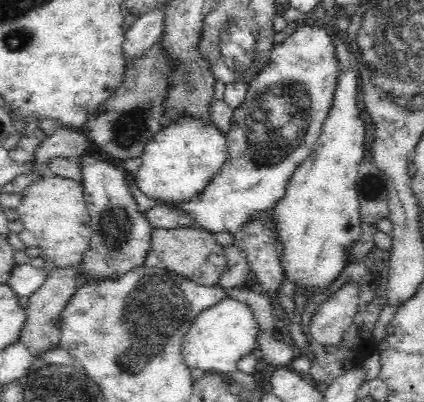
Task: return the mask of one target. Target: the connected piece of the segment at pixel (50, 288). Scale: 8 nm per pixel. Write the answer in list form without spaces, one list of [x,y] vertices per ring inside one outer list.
[[[55,267],[54,270],[49,270],[46,274],[46,282],[42,284],[40,290],[36,290],[29,298],[29,305],[25,308],[27,318],[22,329],[22,334],[19,342],[24,345],[31,352],[31,356],[36,359],[40,355],[52,347],[61,348],[62,341],[60,338],[61,318],[66,304],[70,302],[70,298],[74,296],[75,291],[78,290],[79,283],[77,282],[77,271],[74,267]]]

